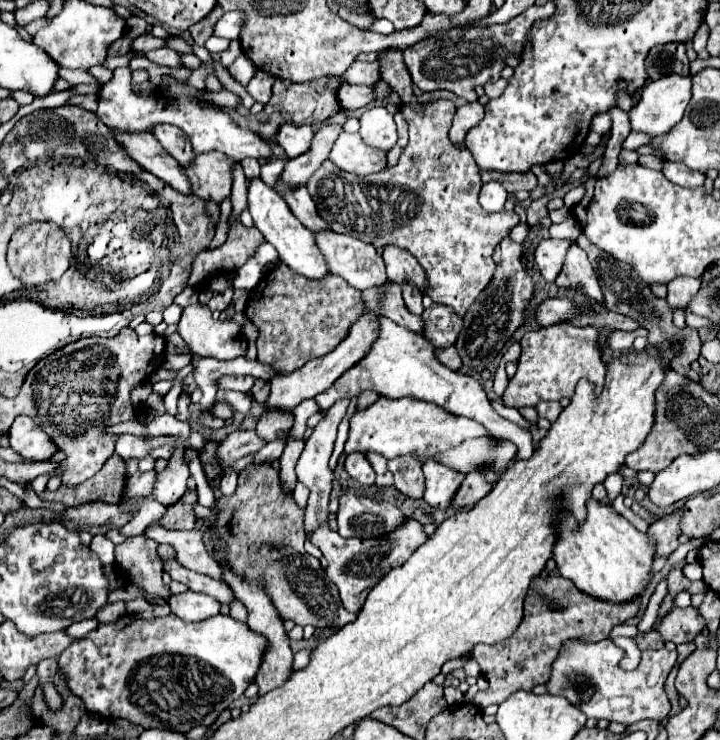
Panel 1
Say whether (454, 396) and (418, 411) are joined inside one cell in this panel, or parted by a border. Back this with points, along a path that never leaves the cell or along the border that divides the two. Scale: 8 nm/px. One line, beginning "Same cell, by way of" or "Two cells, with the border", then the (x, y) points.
Two cells, with the border (382, 397), (391, 399), (410, 397), (423, 400), (424, 402), (439, 406), (442, 410), (454, 416), (471, 418), (479, 422), (479, 425), (482, 425)

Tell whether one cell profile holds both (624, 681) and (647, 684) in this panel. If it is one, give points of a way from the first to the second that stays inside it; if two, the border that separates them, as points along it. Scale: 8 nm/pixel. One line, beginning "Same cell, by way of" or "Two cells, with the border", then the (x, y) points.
Same cell, by way of (636, 681)

